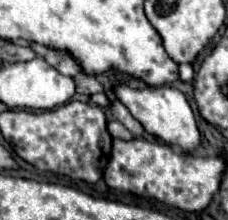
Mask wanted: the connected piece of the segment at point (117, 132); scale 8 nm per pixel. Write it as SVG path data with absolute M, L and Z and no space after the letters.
M111 120L109 122L109 132L111 132L111 136L113 138L123 138L123 140L133 140L133 134L121 124L121 122L117 122L117 120Z

